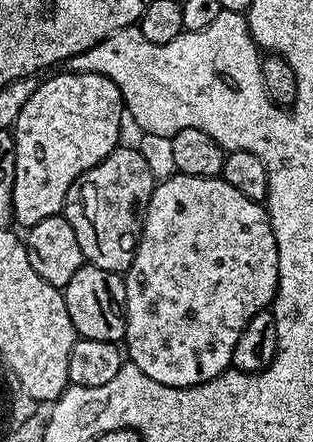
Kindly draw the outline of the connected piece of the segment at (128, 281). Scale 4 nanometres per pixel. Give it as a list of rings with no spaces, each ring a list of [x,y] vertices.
[[[180,173],[172,175],[170,179],[162,179],[156,184],[149,198],[145,210],[145,223],[141,227],[141,240],[137,242],[137,252],[128,271],[124,272],[125,280],[125,338],[124,350],[127,352],[128,362],[135,364],[151,381],[159,381],[168,387],[197,387],[201,383],[211,381],[230,370],[233,362],[235,341],[239,341],[239,333],[260,311],[266,310],[277,295],[279,281],[279,253],[273,226],[269,220],[268,210],[262,204],[251,201],[251,197],[243,197],[223,178],[191,177]]]

